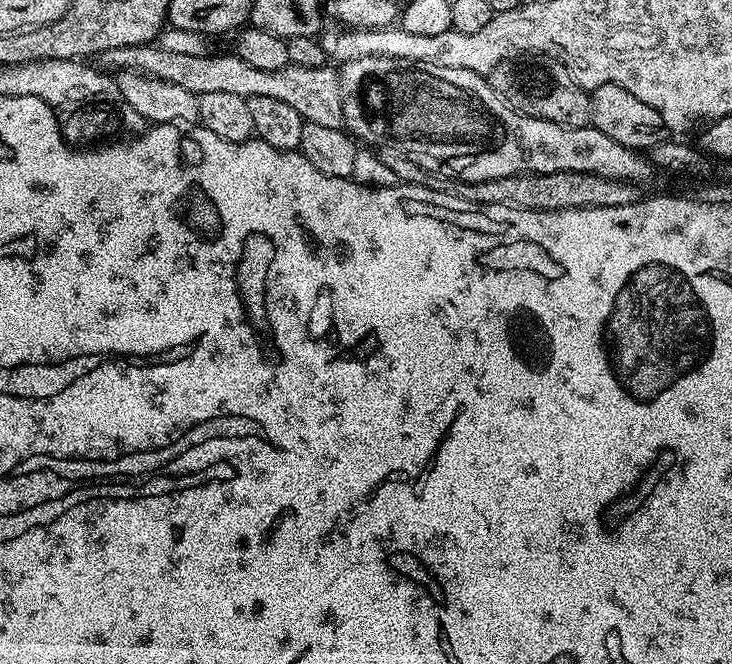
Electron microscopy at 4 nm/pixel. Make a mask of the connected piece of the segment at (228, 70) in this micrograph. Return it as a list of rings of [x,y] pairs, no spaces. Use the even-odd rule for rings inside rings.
[[[155,43],[118,46],[114,50],[106,50],[100,53],[98,64],[104,70],[116,68],[120,72],[137,72],[143,76],[174,82],[174,86],[182,86],[182,90],[190,90],[196,97],[219,90],[245,98],[279,98],[281,102],[286,102],[286,106],[298,110],[300,117],[309,124],[338,128],[344,123],[340,73],[332,66],[311,68],[288,63],[278,70],[258,70],[235,54],[174,54],[173,51],[158,48]]]

